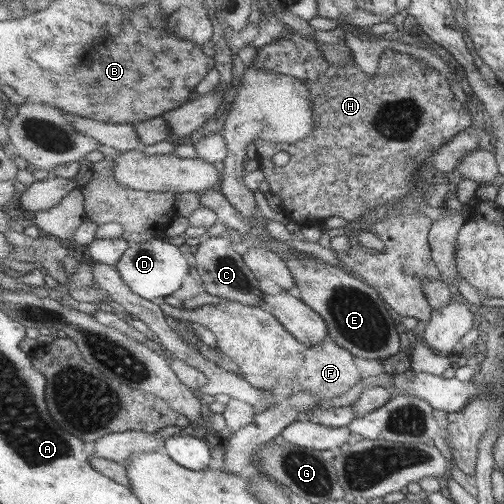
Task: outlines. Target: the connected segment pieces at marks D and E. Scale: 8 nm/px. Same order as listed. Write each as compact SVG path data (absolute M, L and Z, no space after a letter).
M153 237L140 243L131 242L131 246L123 253L116 265L130 289L147 300L175 294L183 286L183 280L189 276L189 268L191 268L181 248L170 244L162 237Z
M273 239L268 242L268 248L282 256L295 279L300 299L326 320L329 338L337 345L369 360L391 358L402 351L399 332L387 310L386 300L372 286L313 255L300 257L288 241Z

